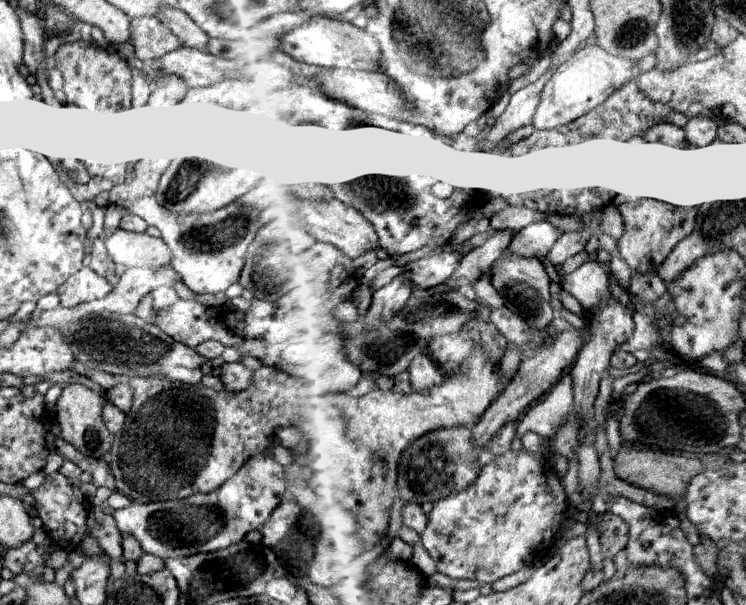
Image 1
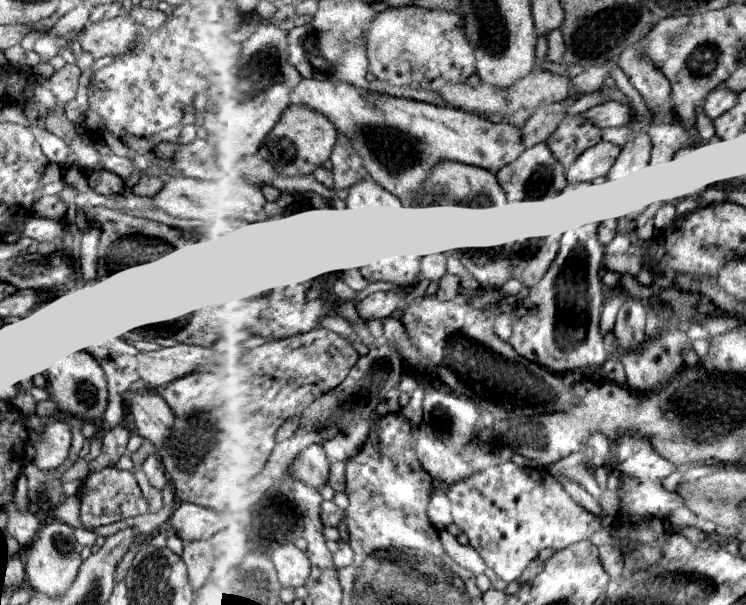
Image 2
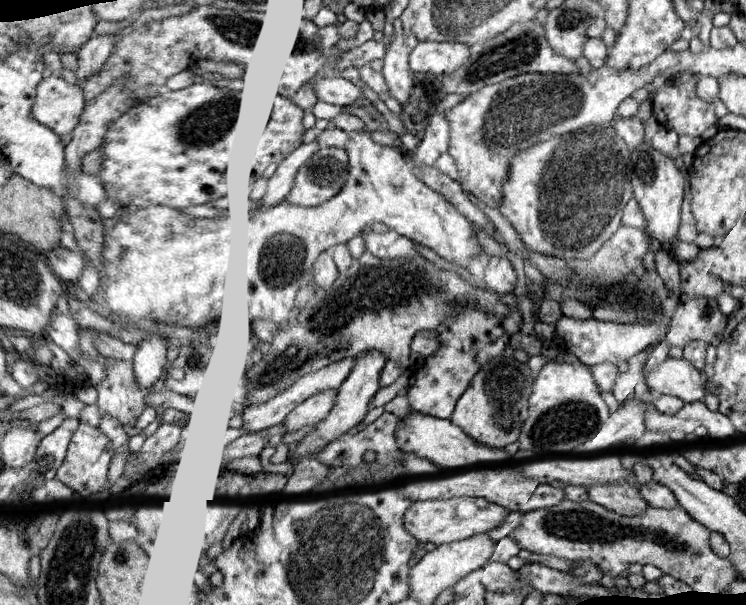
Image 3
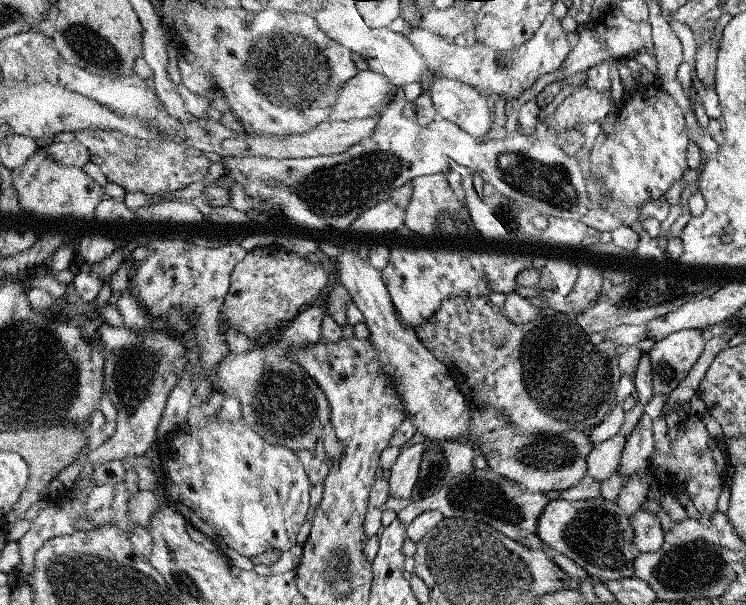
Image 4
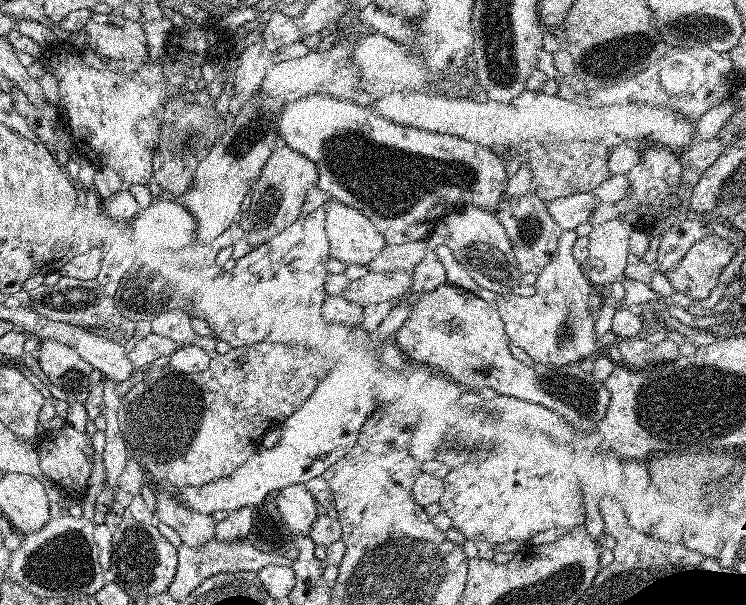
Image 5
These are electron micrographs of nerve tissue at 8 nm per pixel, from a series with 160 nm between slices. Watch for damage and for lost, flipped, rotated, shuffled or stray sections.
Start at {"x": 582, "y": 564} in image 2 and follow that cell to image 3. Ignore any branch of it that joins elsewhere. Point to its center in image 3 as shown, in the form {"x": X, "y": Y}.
{"x": 143, "y": 59}

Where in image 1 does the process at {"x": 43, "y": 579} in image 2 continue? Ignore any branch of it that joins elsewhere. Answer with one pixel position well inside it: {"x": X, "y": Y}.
{"x": 10, "y": 525}

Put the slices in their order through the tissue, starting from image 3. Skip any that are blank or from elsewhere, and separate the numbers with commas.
3, 1, 4, 5, 2

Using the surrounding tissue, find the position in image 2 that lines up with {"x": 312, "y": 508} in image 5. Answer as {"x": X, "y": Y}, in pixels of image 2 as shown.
{"x": 325, "y": 496}

